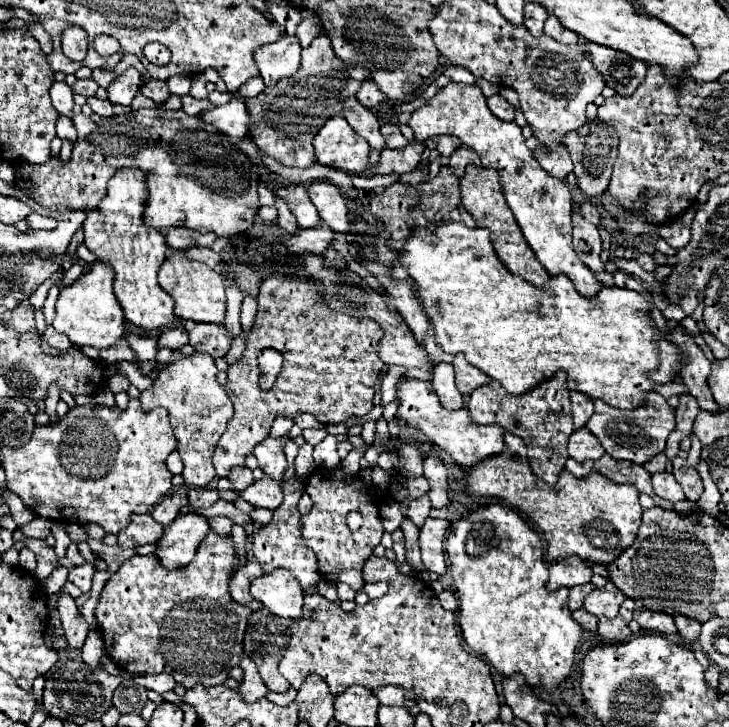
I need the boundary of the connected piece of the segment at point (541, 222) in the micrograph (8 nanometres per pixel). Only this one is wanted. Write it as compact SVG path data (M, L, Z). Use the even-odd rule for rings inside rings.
M449 83L443 87L429 103L417 111L413 111L409 127L415 133L417 141L425 141L435 135L455 135L461 139L463 145L473 147L481 157L483 165L493 165L499 173L501 189L505 191L505 199L509 209L513 211L523 237L527 239L529 247L545 267L549 275L567 273L573 281L575 289L589 297L597 293L603 285L595 279L593 271L589 271L577 257L571 247L571 193L565 181L553 179L541 171L533 151L527 149L525 139L521 135L521 127L517 123L497 119L487 103L485 95L477 85L463 85L463 83Z

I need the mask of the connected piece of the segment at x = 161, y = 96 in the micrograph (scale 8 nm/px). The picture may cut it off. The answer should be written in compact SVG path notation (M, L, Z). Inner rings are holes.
M149 81L149 83L145 83L141 87L141 93L145 97L153 99L155 103L165 103L169 99L169 95L171 95L171 91L169 91L169 87L167 87L165 81Z

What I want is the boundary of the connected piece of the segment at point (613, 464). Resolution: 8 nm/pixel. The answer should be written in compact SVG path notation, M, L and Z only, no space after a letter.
M603 455L601 459L595 461L593 469L597 473L605 475L607 479L615 481L615 483L633 483L639 493L647 493L649 497L653 497L657 507L673 511L673 503L655 495L653 487L651 487L651 475L643 467L637 467L637 465L631 465L631 463L621 463L621 461L609 459L609 455Z

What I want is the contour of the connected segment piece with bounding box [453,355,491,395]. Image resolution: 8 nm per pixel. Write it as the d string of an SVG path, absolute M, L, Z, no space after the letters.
M455 355L455 381L457 381L457 389L463 393L463 395L471 395L477 387L481 385L489 385L491 383L491 377L485 375L483 371L479 371L477 367L469 365L465 361L463 355Z

